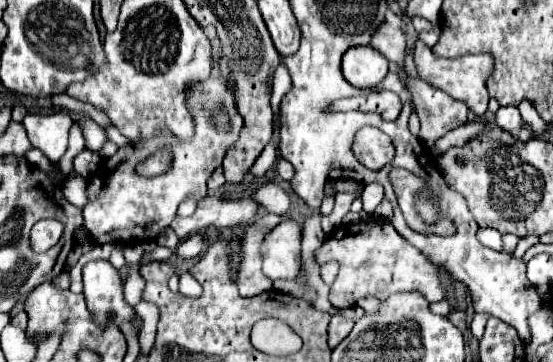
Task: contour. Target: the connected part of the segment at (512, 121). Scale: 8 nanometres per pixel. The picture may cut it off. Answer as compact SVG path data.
M501 106L495 112L495 122L499 128L509 130L509 132L517 132L521 126L521 114L517 110L517 106Z

